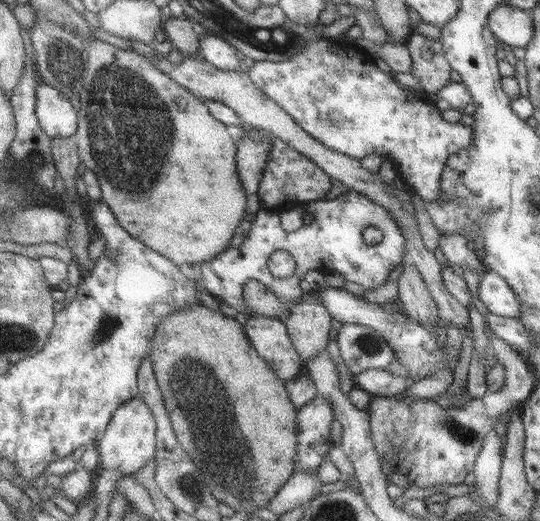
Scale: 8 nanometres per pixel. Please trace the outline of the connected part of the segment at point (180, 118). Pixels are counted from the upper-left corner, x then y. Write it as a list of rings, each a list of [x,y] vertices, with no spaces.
[[[100,40],[83,43],[87,58],[83,76],[81,77],[81,90],[79,91],[80,107],[77,111],[77,126],[73,139],[77,147],[80,162],[85,169],[90,170],[101,191],[101,199],[114,215],[118,225],[132,237],[139,239],[145,246],[157,251],[160,255],[172,260],[177,266],[180,263],[200,263],[208,261],[213,255],[218,255],[228,247],[229,239],[241,221],[246,219],[246,194],[242,190],[240,178],[236,174],[237,143],[226,130],[226,125],[216,120],[208,113],[208,109],[201,100],[194,97],[188,90],[176,85],[167,75],[164,75],[150,60],[139,55],[132,49],[122,50]]]

